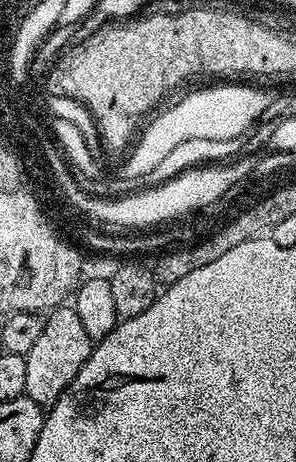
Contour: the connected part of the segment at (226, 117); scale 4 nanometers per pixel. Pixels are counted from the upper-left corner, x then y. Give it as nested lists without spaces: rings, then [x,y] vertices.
[[[224,88],[224,92],[200,92],[200,96],[192,96],[192,100],[184,100],[180,108],[172,108],[168,116],[160,116],[156,124],[152,124],[152,132],[144,136],[144,144],[140,144],[140,152],[130,161],[131,176],[137,176],[143,181],[182,142],[187,142],[188,136],[240,136],[240,128],[253,127],[256,120],[263,117],[263,97],[254,92],[244,92],[244,88]]]

